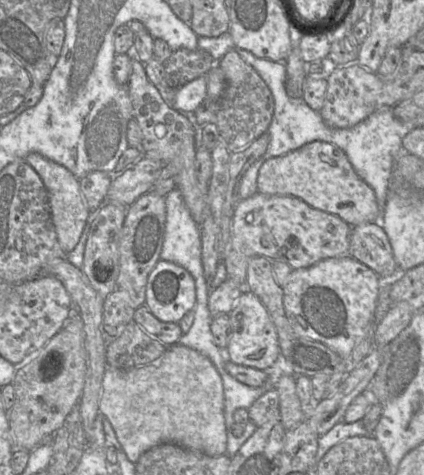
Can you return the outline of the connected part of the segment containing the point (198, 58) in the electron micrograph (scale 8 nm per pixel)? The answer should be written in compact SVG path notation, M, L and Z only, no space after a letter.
M185 48L172 51L164 63L166 89L179 89L190 81L206 75L216 61L206 51Z

